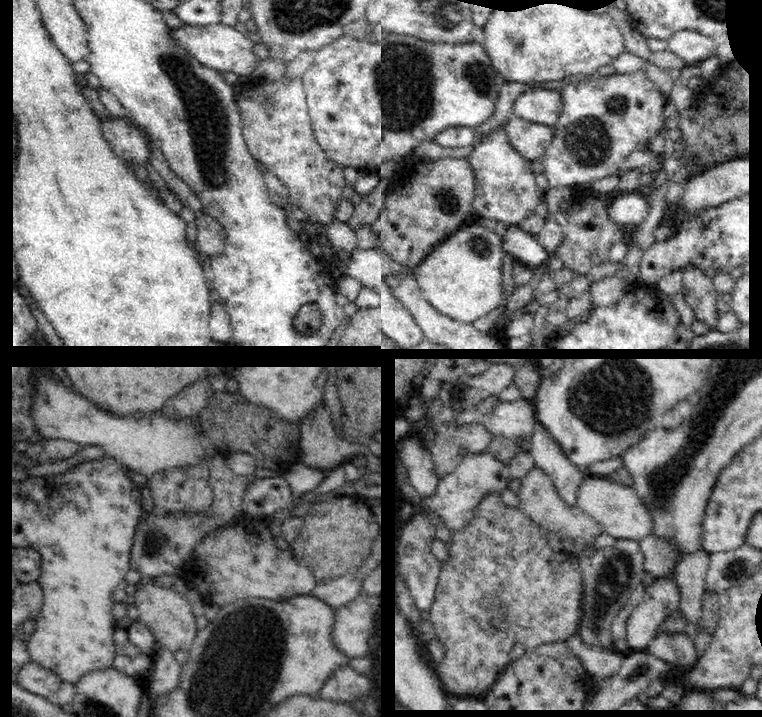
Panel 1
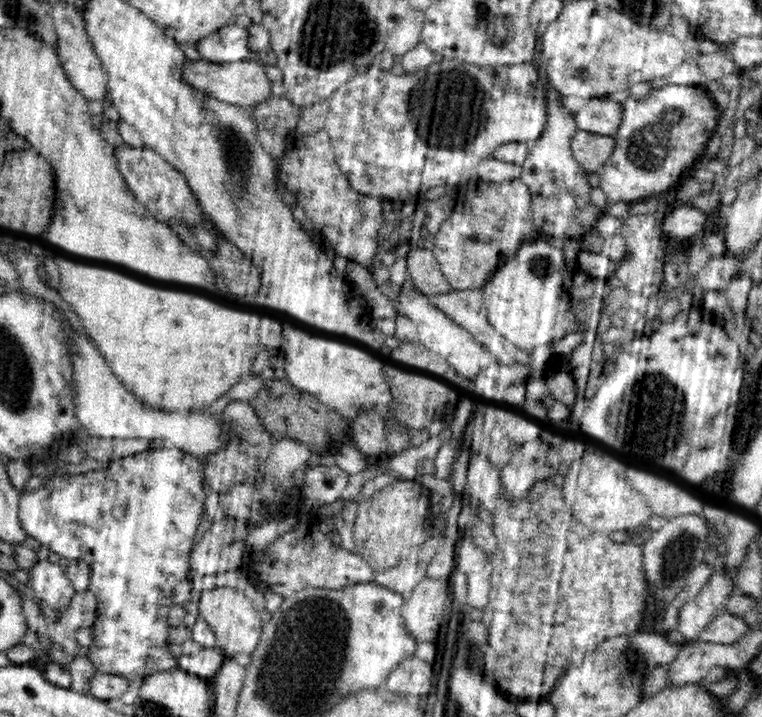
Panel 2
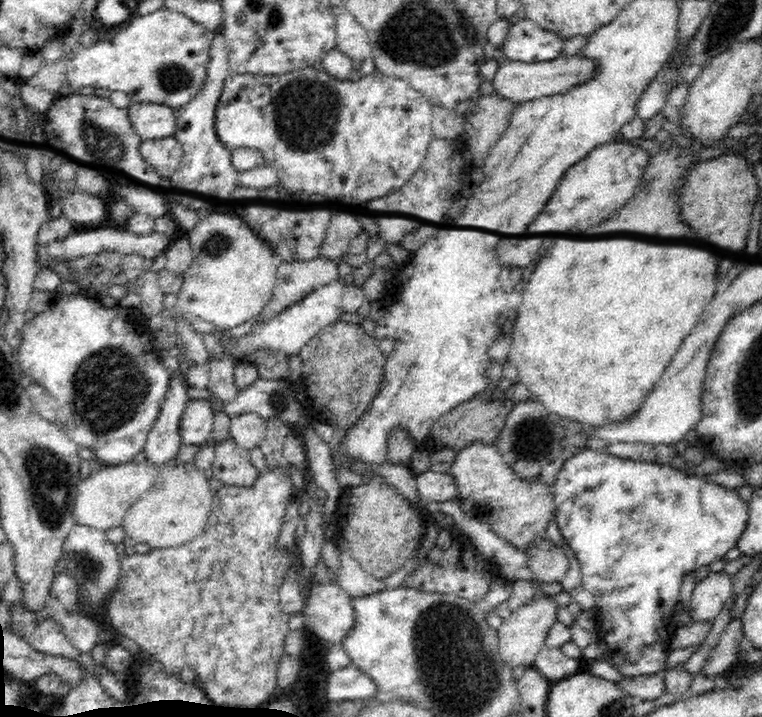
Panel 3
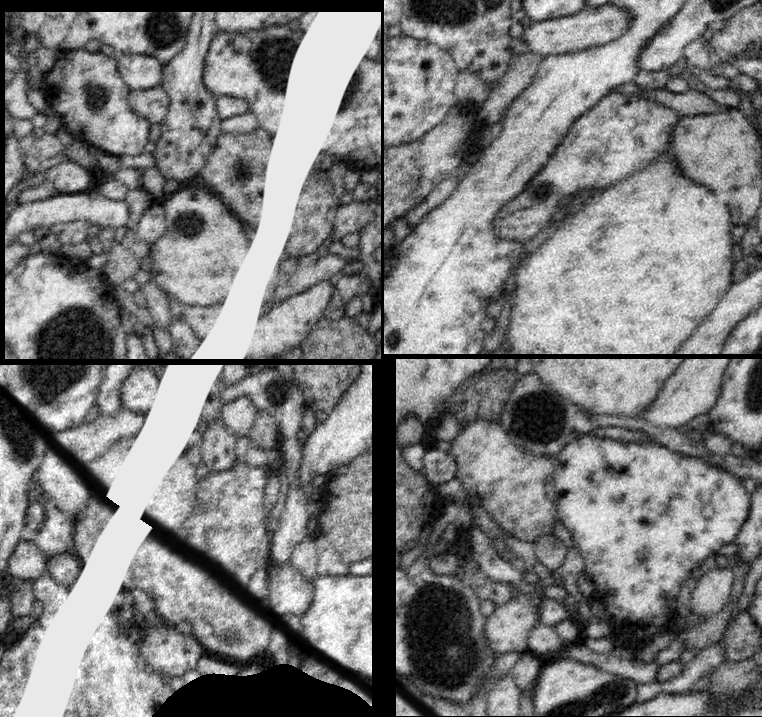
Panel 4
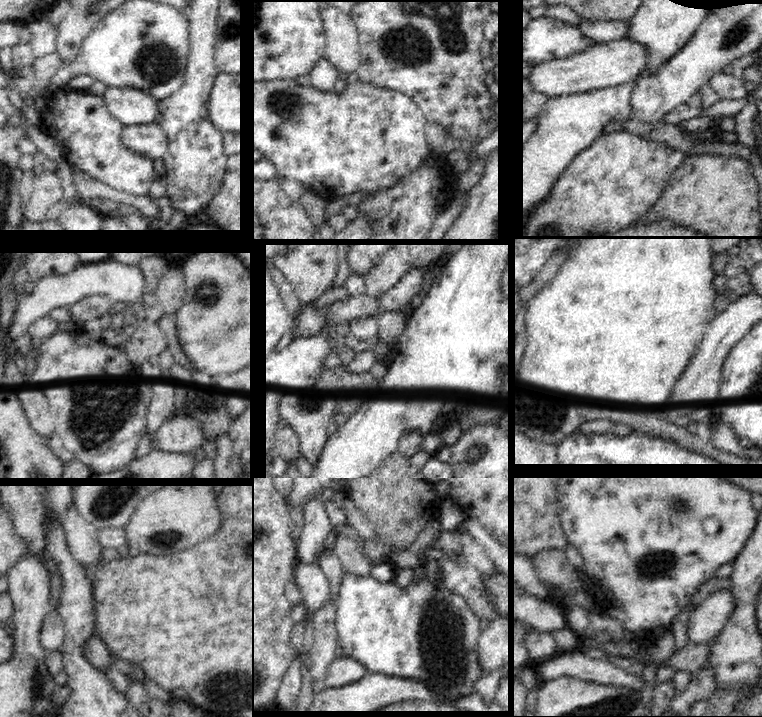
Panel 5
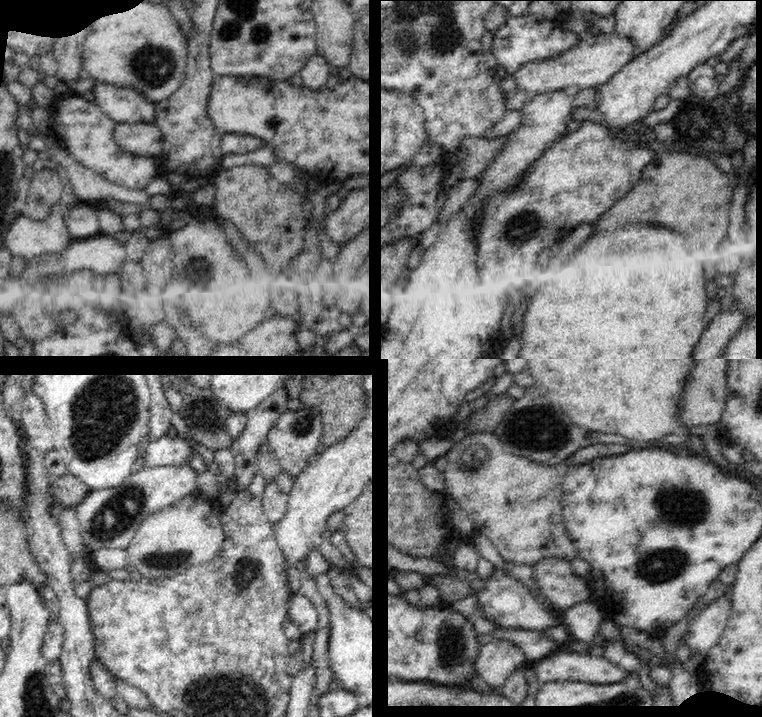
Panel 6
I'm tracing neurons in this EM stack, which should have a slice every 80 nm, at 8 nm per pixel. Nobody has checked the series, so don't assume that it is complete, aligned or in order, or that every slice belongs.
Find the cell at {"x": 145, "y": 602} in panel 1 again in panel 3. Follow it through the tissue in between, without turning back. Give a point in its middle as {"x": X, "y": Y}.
{"x": 520, "y": 638}

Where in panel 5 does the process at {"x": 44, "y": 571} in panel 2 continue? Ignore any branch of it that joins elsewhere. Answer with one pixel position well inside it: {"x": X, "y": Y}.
{"x": 707, "y": 620}

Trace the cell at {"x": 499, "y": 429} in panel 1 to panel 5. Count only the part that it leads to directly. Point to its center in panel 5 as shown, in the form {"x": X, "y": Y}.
{"x": 182, "y": 435}

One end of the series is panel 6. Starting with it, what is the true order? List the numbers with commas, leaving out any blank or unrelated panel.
6, 5, 4, 3, 2, 1

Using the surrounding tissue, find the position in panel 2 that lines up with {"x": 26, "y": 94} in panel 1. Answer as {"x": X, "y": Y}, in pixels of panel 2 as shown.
{"x": 54, "y": 138}

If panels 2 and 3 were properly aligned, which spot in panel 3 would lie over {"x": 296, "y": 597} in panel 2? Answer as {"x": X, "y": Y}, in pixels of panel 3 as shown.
{"x": 469, "y": 601}

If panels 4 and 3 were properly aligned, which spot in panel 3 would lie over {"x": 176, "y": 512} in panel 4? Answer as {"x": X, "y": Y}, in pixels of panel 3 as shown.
{"x": 200, "y": 524}

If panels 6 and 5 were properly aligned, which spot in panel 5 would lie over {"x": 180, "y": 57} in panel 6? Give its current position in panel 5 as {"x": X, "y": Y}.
{"x": 183, "y": 57}

